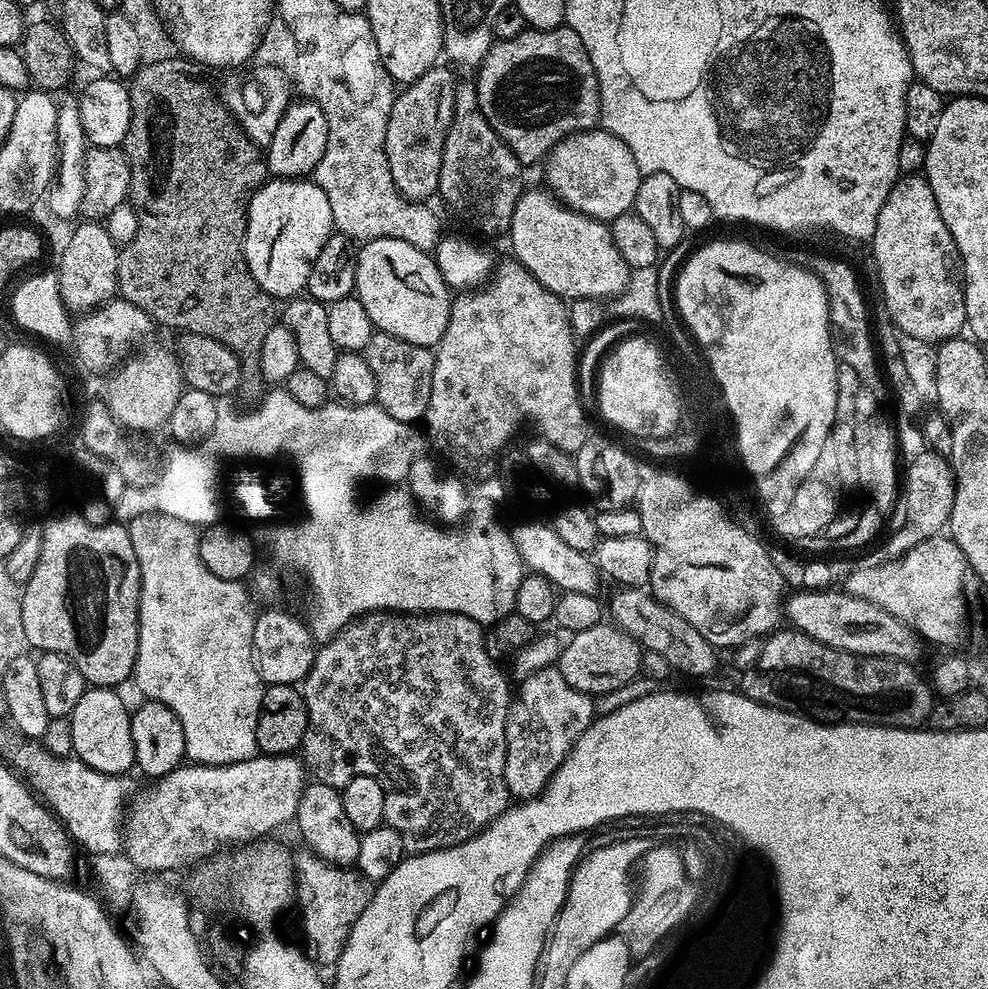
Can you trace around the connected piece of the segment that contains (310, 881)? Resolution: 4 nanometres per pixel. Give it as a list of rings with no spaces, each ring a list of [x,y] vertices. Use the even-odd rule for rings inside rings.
[[[304,854],[294,864],[294,900],[297,905],[300,903],[300,924],[304,927],[305,940],[303,943],[310,959],[321,969],[331,969],[336,965],[346,938],[358,914],[366,910],[373,891],[373,881],[351,867],[338,868],[311,854]]]

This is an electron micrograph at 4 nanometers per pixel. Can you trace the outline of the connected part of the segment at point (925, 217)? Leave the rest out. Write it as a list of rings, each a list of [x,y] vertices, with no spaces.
[[[901,175],[890,190],[870,241],[880,279],[882,303],[904,336],[933,346],[959,337],[966,328],[966,302],[960,251],[942,222],[934,190],[923,175]]]

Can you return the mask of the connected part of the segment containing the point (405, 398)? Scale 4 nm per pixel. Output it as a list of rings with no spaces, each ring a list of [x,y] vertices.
[[[373,331],[370,342],[363,350],[363,356],[366,362],[370,362],[374,382],[378,382],[375,403],[386,410],[390,418],[398,418],[403,424],[423,421],[424,411],[430,402],[430,386],[434,382],[435,351],[402,342],[402,338],[394,338],[385,332]]]

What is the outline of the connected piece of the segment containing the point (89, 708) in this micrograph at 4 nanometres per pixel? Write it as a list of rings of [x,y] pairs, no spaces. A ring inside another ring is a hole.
[[[99,686],[85,687],[84,693],[74,706],[70,719],[74,730],[74,755],[76,759],[86,762],[94,770],[111,776],[124,776],[133,771],[136,755],[134,754],[134,738],[132,737],[132,712],[124,705],[115,687],[102,688]]]

